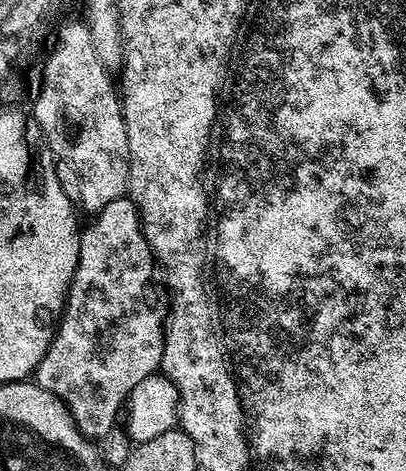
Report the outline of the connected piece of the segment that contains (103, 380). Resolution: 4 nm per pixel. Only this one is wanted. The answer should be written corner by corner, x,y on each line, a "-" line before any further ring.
124,196
113,200
109,204
105,204
105,208
101,208
101,212
94,215
91,227
84,229
79,236
79,263
75,269
75,275
71,281
71,287
67,290
67,303
63,305
63,316
59,319
59,324
55,328
55,335
49,344
49,348
45,352
45,356
41,360
41,364
35,369
33,378
39,383
41,388
45,388
49,392
56,394
67,406
67,410
71,414
71,418
75,422
81,433
89,439
98,440
101,436
105,436
105,432
109,432
109,428
116,425
118,416
124,409
125,403
131,397
133,388
137,388
137,384
141,384
141,380
145,380
149,375
156,373
160,369
163,361
163,336
165,333
165,302
159,299
159,294
153,287
147,286
151,282
151,277
157,271
157,263
155,255
151,253
151,245
148,244
146,236
143,235
143,223
139,220
139,210
135,207
135,203
130,197

